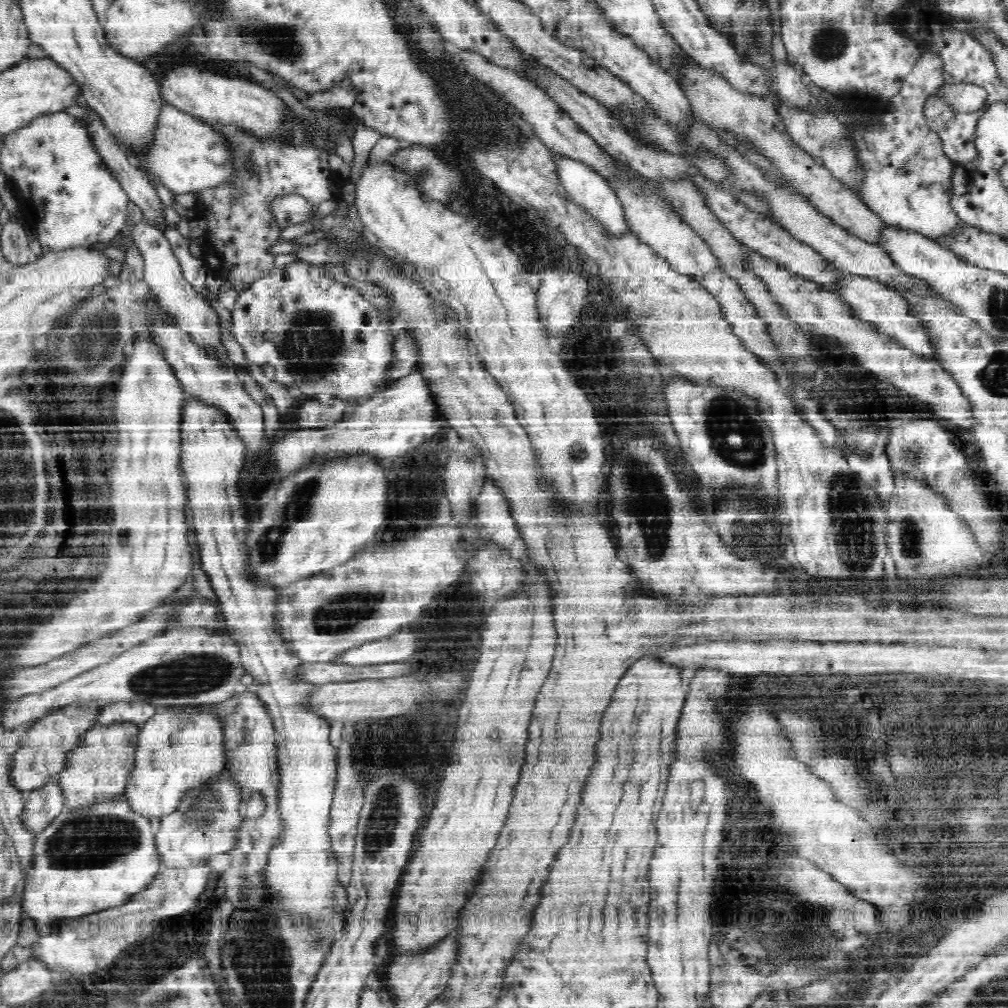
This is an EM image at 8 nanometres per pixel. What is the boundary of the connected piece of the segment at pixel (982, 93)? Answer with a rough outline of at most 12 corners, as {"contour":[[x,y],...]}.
{"contour":[[946,83],[934,98],[954,113],[982,108],[986,90],[971,83]]}

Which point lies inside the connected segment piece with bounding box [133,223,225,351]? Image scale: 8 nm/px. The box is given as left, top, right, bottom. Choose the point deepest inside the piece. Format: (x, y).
(192, 313)

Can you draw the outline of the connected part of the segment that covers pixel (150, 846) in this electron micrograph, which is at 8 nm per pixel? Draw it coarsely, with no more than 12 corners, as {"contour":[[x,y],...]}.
{"contour":[[122,797],[33,834],[20,914],[120,906],[161,869]]}

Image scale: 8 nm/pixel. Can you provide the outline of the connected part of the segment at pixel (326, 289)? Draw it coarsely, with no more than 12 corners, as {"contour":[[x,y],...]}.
{"contour":[[298,260],[236,285],[231,331],[305,396],[382,390],[388,322]]}

